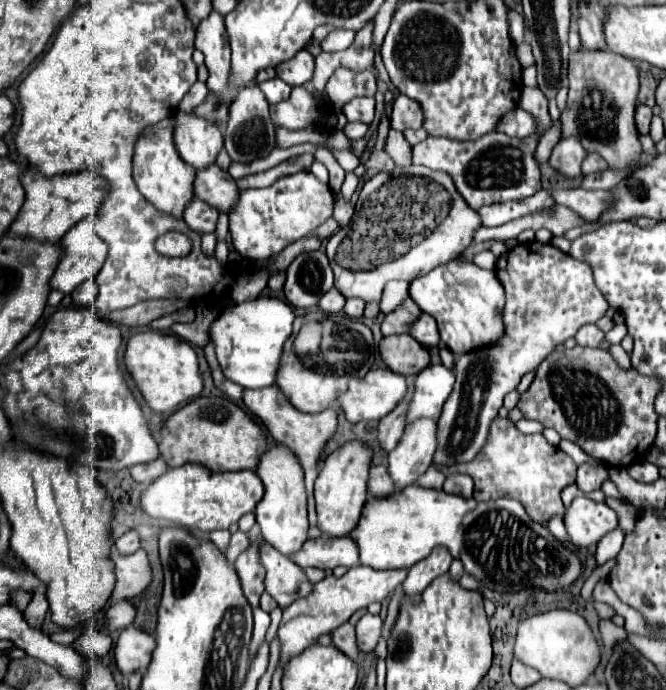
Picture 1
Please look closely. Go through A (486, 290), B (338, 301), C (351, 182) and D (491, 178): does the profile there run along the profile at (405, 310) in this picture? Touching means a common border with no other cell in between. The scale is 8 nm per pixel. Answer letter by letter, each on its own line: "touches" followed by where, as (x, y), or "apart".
A: touches (416, 304)
B: apart
C: apart
D: apart

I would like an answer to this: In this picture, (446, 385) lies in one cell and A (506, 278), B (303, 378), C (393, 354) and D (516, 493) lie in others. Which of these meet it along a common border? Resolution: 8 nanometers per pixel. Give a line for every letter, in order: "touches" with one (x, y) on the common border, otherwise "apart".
A: touches (449, 395)
B: apart
C: touches (418, 373)
D: apart

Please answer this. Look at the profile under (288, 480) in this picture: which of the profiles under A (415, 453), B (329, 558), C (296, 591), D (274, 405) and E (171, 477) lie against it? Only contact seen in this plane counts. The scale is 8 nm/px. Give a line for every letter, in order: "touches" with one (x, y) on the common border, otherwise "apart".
A: apart
B: touches (300, 548)
C: touches (272, 545)
D: touches (300, 465)
E: touches (263, 489)

